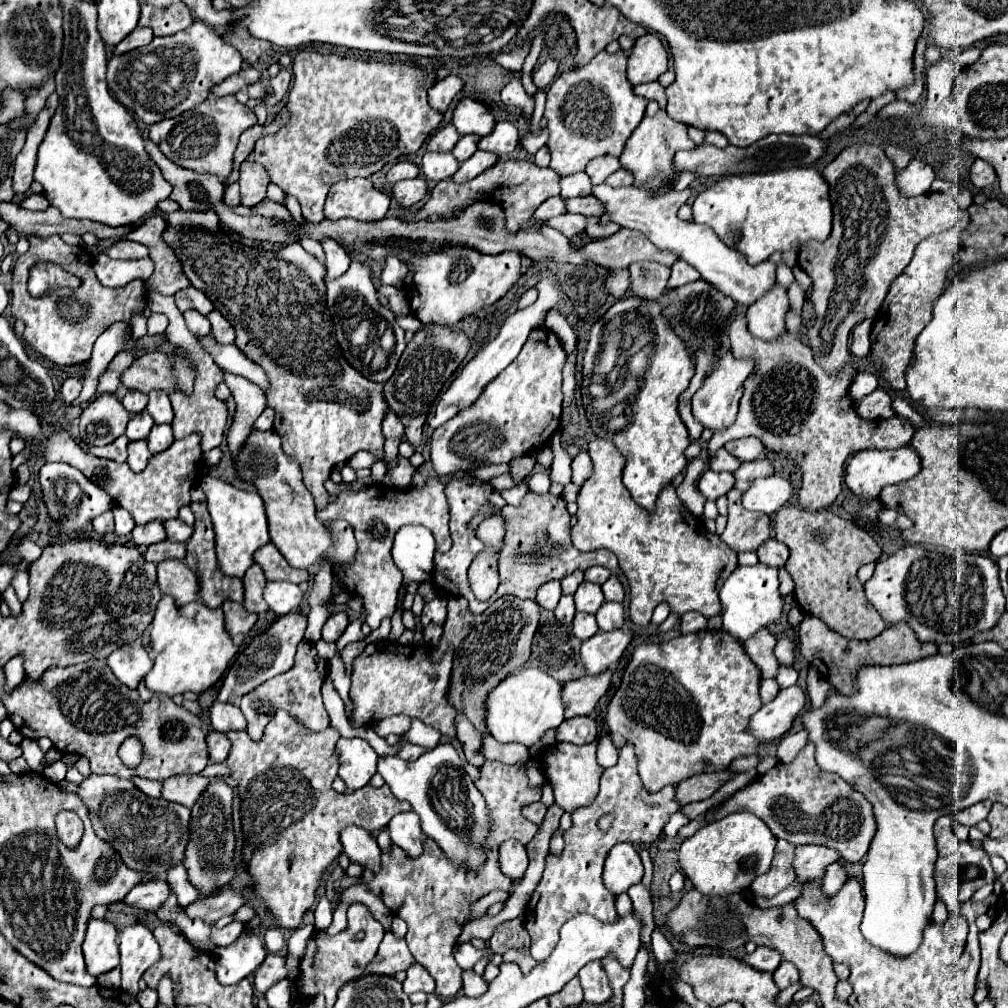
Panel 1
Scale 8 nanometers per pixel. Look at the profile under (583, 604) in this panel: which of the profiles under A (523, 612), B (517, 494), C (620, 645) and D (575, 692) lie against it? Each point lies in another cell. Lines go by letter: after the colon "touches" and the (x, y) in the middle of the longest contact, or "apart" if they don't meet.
A: apart
B: apart
C: apart
D: apart

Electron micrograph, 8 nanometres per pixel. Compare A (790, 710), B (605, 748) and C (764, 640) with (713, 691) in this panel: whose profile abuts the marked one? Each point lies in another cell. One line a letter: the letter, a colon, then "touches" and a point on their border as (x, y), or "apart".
A: touches (749, 728)
B: touches (612, 739)
C: touches (752, 661)

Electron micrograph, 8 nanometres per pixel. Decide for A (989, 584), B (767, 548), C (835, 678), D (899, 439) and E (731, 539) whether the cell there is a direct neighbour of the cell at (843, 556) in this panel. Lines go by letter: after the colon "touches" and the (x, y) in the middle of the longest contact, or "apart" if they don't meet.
A: touches (873, 605)
B: touches (785, 545)
C: touches (839, 632)
D: touches (810, 510)
E: touches (772, 526)

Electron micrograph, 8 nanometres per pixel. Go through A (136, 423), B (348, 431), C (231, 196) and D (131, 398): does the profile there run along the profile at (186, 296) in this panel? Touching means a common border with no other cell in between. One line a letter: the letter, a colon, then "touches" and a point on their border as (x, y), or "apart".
A: apart
B: touches (204, 293)
C: apart
D: apart

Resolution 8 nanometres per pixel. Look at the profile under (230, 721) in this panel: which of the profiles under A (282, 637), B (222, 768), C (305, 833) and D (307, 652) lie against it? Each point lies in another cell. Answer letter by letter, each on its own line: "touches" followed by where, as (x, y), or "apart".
A: touches (227, 702)
B: apart
C: touches (235, 730)
D: touches (244, 716)

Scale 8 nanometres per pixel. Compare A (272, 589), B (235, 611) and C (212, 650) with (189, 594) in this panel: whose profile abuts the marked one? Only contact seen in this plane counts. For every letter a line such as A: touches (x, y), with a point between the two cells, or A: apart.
A: apart
B: apart
C: touches (174, 601)

